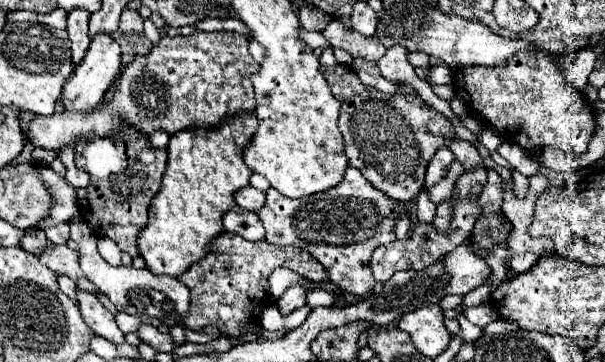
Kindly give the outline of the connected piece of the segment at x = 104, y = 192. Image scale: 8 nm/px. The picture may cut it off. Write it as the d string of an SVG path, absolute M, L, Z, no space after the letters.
M125 125L125 131L121 131L119 135L113 135L113 137L99 137L93 133L91 139L77 141L75 153L81 157L81 159L75 159L75 165L79 169L83 169L85 173L89 173L89 177L91 177L89 187L77 191L79 211L81 211L83 219L89 223L89 227L99 237L103 235L103 237L117 241L117 245L123 251L127 251L131 257L139 255L135 239L137 239L139 231L147 225L147 207L149 207L153 195L161 187L161 177L163 177L163 171L167 165L167 153L161 149L149 149L149 137L141 135L141 131L133 129L131 125L129 125L129 129Z

